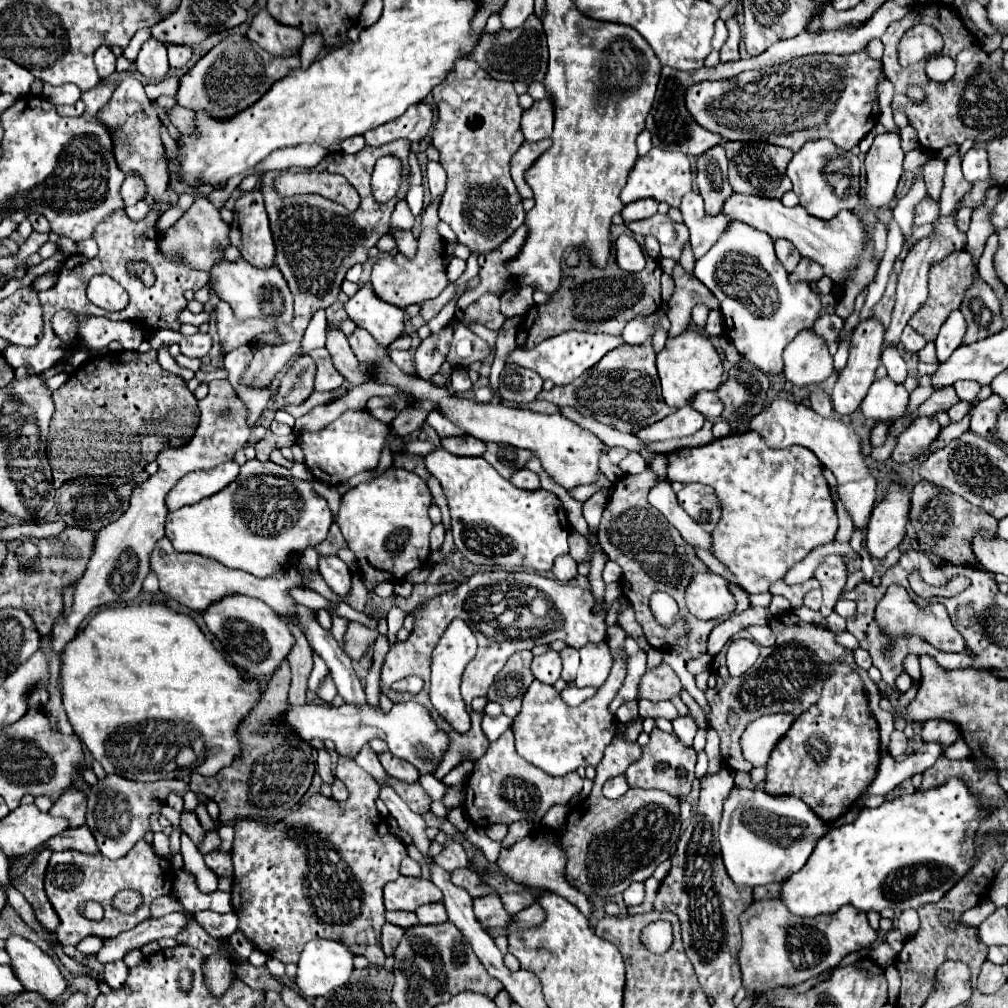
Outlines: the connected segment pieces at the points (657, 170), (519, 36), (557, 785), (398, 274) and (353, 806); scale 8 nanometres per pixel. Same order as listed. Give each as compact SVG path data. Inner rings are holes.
M651 148L651 152L645 158L639 158L635 168L629 174L627 186L621 190L621 202L631 204L635 200L653 198L657 202L667 202L673 208L679 208L679 200L685 192L691 190L691 162L681 152L667 152L661 148Z
M531 14L523 26L515 28L515 30L501 30L497 36L489 36L487 32L483 32L483 40L479 40L479 48L475 48L475 56L473 60L487 68L487 72L491 72L491 76L499 78L499 80L509 80L509 82L543 82L545 78L545 64L547 64L547 40L545 40L545 32L541 26L541 20Z
M507 730L499 740L491 742L487 752L475 762L473 774L467 782L467 798L465 798L465 814L469 820L479 826L483 820L487 824L513 824L517 820L539 822L545 812L555 804L569 804L569 800L579 794L583 788L583 780L577 772L555 778L539 772L533 764L527 764L513 746L513 732Z
M429 204L429 208L421 214L423 232L419 238L419 250L413 260L407 260L403 254L383 254L373 264L371 272L371 290L377 298L397 308L407 308L411 304L423 304L425 300L437 298L447 288L447 272L443 270L445 258L445 240L437 232L437 204Z
M339 760L335 776L349 786L349 800L337 802L323 794L313 794L299 810L275 824L239 820L233 840L233 912L239 918L237 930L261 952L283 964L299 960L299 952L311 938L339 940L355 956L365 956L371 964L383 966L385 954L379 944L381 926L385 924L383 886L399 878L399 864L407 856L401 840L389 834L385 820L375 808L381 784L353 760Z

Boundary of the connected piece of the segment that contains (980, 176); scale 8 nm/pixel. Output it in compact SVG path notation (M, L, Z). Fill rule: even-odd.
M971 148L961 158L963 162L963 176L969 182L975 180L989 180L989 164L987 164L987 152L983 148Z

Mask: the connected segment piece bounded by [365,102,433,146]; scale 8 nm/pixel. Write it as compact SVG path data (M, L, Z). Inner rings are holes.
M415 104L411 106L403 116L397 120L391 120L379 128L373 128L371 132L365 132L367 146L383 146L393 140L409 140L409 142L421 142L429 128L433 124L433 110L429 104Z

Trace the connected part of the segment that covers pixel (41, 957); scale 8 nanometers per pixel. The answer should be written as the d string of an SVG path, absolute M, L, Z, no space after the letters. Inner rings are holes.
M11 936L5 944L5 950L11 956L11 966L15 968L25 990L37 992L49 1002L59 1002L69 982L61 974L57 964L25 938Z

